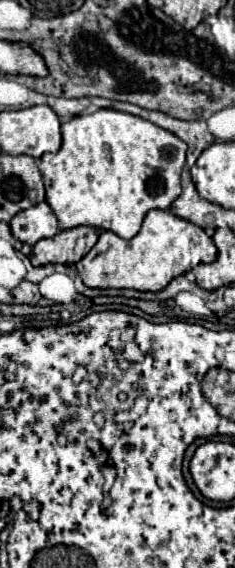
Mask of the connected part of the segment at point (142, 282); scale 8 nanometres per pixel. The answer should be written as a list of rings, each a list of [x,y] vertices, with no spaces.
[[[153,209],[147,213],[141,231],[125,241],[111,231],[103,231],[95,247],[75,265],[87,287],[99,289],[137,289],[161,291],[171,279],[187,273],[201,263],[211,263],[217,258],[217,248],[212,237],[191,221],[185,221],[171,211]]]

